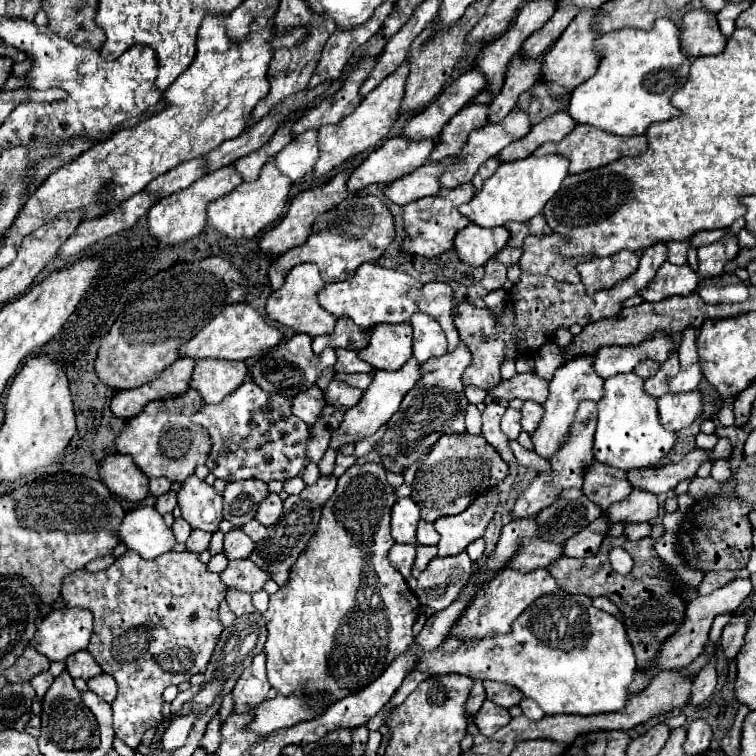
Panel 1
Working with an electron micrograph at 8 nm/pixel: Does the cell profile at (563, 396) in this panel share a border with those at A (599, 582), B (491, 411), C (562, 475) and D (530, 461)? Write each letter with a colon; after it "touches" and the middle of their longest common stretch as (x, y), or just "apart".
A: apart
B: apart
C: touches (571, 423)
D: touches (539, 455)

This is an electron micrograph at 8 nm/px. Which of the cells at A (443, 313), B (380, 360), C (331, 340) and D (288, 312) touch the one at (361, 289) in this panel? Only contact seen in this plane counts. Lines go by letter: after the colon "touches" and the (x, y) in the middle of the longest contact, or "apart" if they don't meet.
A: touches (412, 298)
B: touches (389, 323)
C: touches (353, 322)
D: touches (321, 306)

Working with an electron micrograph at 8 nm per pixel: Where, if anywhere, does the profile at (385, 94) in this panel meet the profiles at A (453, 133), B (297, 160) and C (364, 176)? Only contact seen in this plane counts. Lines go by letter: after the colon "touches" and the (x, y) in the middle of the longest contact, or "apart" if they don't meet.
A: apart
B: touches (319, 151)
C: touches (379, 145)

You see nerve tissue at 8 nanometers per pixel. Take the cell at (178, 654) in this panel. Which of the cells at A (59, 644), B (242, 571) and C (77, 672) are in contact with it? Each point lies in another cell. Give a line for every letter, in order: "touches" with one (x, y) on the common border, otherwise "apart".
A: touches (92, 620)
B: touches (222, 582)
C: touches (95, 660)

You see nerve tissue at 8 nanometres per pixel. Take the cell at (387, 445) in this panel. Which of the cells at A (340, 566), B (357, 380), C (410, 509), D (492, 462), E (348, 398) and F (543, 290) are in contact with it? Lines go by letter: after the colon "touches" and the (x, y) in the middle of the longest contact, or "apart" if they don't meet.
A: touches (383, 466)
B: apart
C: apart
D: touches (443, 435)
E: apart
F: touches (468, 362)

